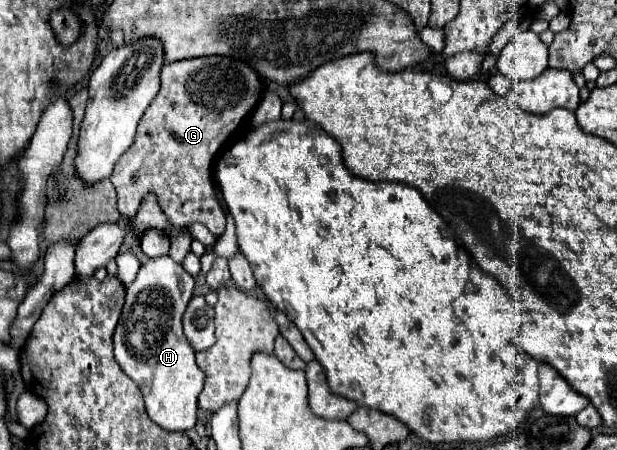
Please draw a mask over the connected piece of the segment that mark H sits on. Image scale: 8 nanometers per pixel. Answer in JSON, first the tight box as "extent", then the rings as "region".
{"extent":[114,255,204,433],"region":[[[168,255],[148,259],[140,267],[136,281],[126,289],[126,303],[114,333],[114,357],[118,365],[142,391],[148,417],[164,431],[184,433],[196,425],[198,395],[204,387],[204,375],[194,361],[194,349],[190,347],[188,339],[182,333],[182,315],[192,297],[192,289],[194,289],[194,279],[184,271],[180,263],[170,259]]]}

